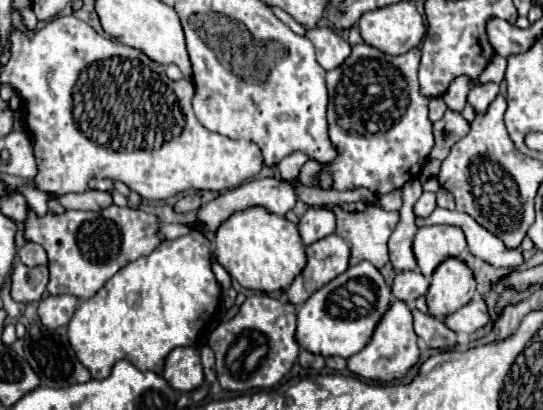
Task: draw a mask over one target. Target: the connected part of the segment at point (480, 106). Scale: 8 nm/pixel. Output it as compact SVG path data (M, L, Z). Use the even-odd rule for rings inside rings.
M486 83L486 85L474 85L468 93L468 103L474 107L474 111L484 113L488 105L498 95L498 83Z

